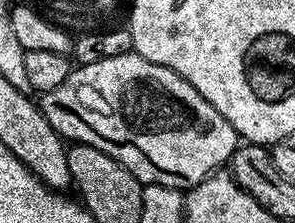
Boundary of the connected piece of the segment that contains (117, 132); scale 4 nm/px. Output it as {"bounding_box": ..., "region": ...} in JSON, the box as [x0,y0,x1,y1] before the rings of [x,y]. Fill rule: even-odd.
{"bounding_box":[40,52,240,192],"region":[[[133,52],[120,56],[108,56],[104,60],[96,60],[92,64],[84,64],[71,69],[68,80],[64,80],[64,84],[60,84],[60,88],[52,88],[52,92],[41,95],[40,109],[42,115],[48,120],[48,124],[52,124],[54,131],[62,135],[63,139],[69,140],[71,143],[83,142],[92,148],[100,148],[100,152],[108,152],[108,156],[112,156],[112,160],[124,164],[124,168],[128,168],[128,172],[132,172],[132,176],[136,176],[139,182],[148,186],[164,184],[183,192],[191,190],[210,174],[221,171],[240,145],[238,133],[234,131],[232,124],[228,124],[228,120],[224,120],[224,116],[220,116],[220,112],[216,112],[216,108],[212,108],[212,104],[208,104],[208,100],[204,100],[204,96],[200,96],[200,92],[196,92],[196,88],[192,88],[192,84],[188,84],[188,80],[184,80],[176,72],[172,72],[160,64],[152,64],[152,60],[144,60]]]}

